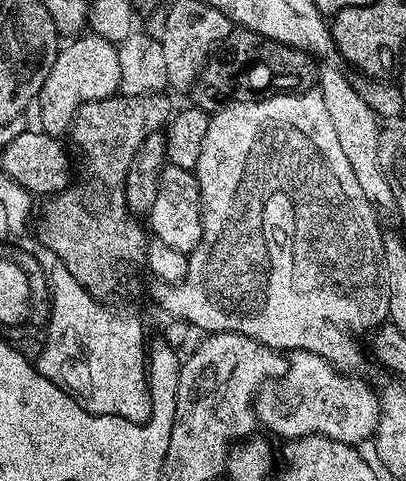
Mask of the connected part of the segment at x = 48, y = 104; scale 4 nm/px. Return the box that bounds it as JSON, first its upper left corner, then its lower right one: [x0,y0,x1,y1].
[36,34,120,136]

